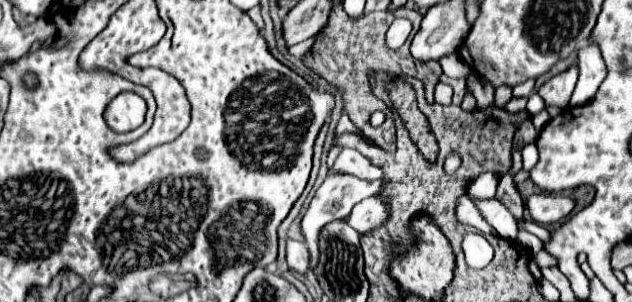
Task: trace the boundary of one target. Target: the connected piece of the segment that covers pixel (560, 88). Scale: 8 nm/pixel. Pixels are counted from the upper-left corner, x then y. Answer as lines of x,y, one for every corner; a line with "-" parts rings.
570,66
568,70
552,76
548,82
544,82
538,90
540,96
544,96
546,104
566,106
570,102
570,96
574,92
578,80
578,66

